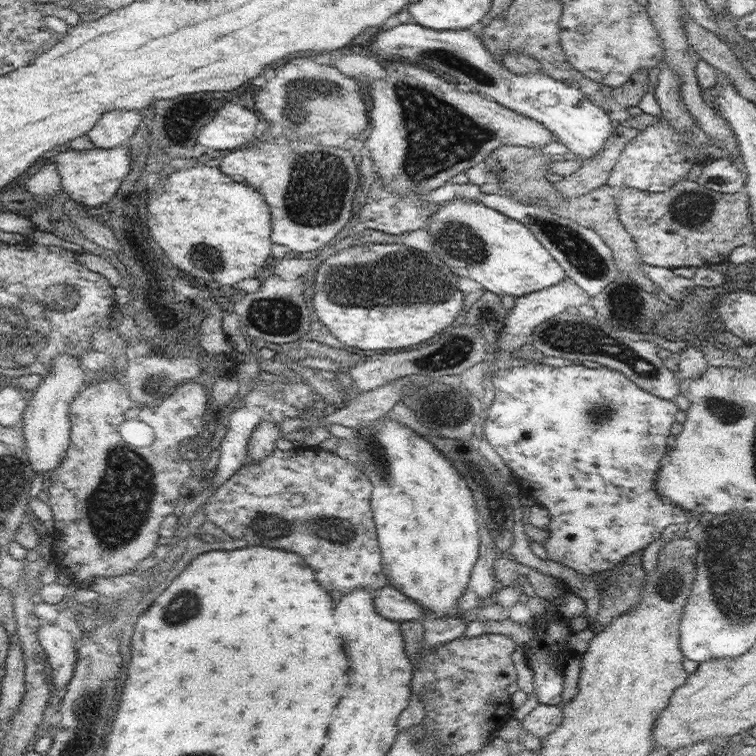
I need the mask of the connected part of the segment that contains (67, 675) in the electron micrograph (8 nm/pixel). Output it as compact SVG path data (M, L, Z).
M41 620L38 629L38 640L46 651L48 662L52 668L52 687L63 688L67 686L74 676L75 666L79 653L77 641L70 632L63 630L56 621Z

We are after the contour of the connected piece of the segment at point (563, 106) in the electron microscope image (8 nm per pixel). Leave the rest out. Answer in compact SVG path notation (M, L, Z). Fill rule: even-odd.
M402 23L378 32L368 50L382 62L404 59L456 83L468 84L480 96L543 124L554 134L556 141L570 148L583 161L604 150L606 140L612 134L612 119L586 98L577 86L550 76L544 69L526 75L510 71L504 64L488 57L486 47L480 45L480 36L469 28L436 30L418 23Z

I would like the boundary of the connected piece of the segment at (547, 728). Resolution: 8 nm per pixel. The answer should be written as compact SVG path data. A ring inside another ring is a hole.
M539 704L524 717L523 730L543 739L550 735L562 723L564 710L562 705Z

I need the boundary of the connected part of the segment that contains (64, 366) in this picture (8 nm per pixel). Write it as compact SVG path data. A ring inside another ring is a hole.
M60 354L54 360L53 370L43 378L40 386L28 394L29 401L23 412L21 426L25 452L35 474L55 471L67 455L70 444L70 403L84 388L84 367L72 354Z

